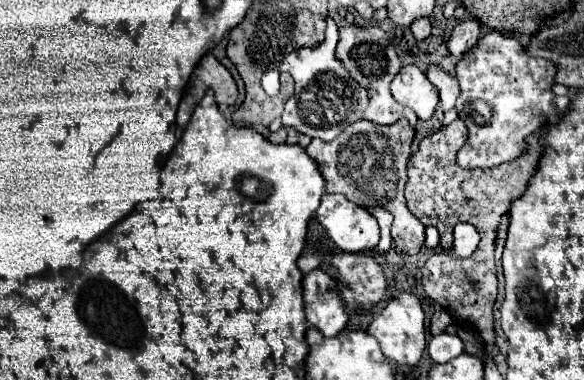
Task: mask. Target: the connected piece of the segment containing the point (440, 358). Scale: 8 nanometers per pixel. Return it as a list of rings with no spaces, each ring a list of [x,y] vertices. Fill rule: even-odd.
[[[440,333],[440,335],[436,335],[436,337],[430,339],[428,353],[430,353],[430,357],[432,357],[434,363],[446,363],[446,361],[458,357],[460,353],[464,353],[464,343],[456,335]]]

